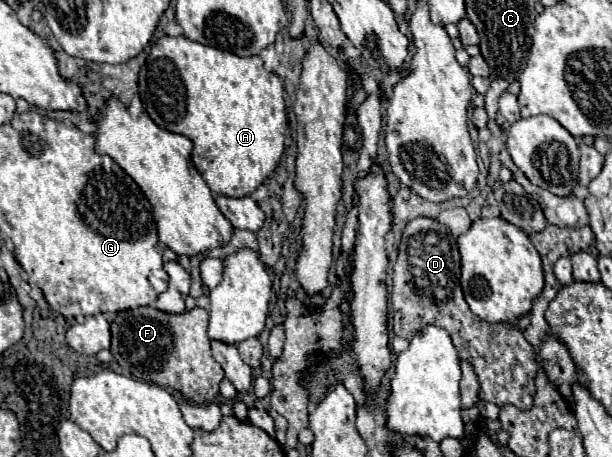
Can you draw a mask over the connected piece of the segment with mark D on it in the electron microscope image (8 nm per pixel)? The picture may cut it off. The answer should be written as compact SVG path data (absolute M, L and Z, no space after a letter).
M414 218L402 232L398 248L398 260L394 264L394 288L392 302L392 330L394 334L412 340L420 328L434 324L444 328L458 350L462 360L472 362L480 380L480 400L494 402L498 406L516 404L518 408L530 408L534 398L536 356L522 332L514 324L488 324L470 312L462 288L460 288L460 252L454 234L434 218Z

